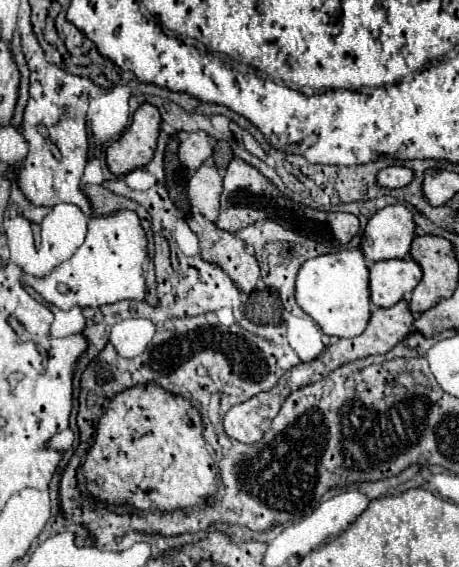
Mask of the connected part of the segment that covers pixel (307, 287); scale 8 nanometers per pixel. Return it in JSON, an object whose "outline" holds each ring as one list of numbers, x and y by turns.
{"outline":[[354,247,308,259,296,275,296,303,322,327,326,335,358,337,370,319,368,267,362,251]]}

